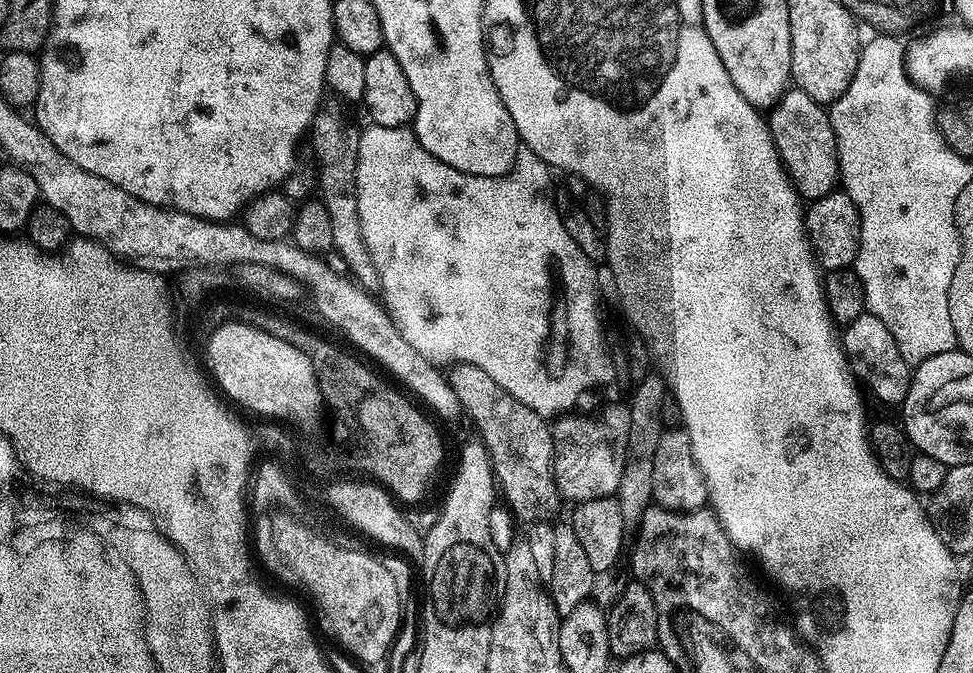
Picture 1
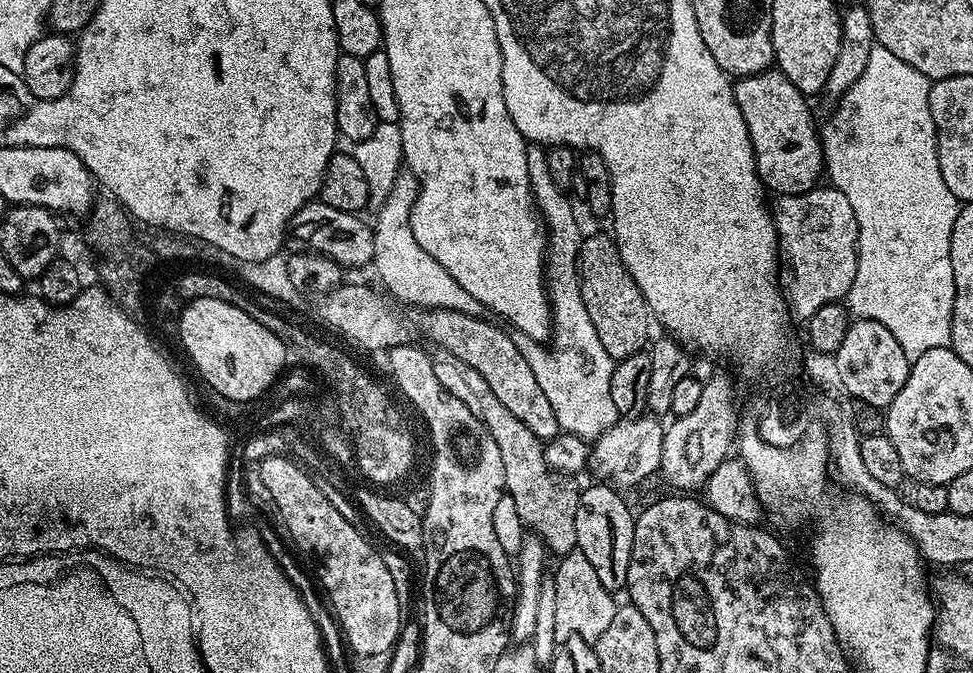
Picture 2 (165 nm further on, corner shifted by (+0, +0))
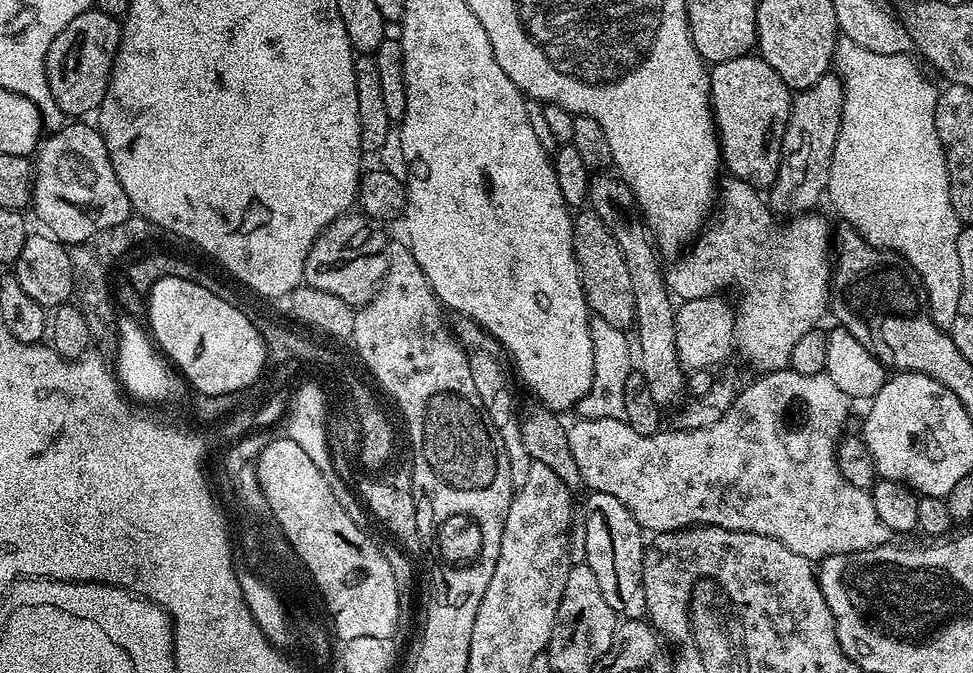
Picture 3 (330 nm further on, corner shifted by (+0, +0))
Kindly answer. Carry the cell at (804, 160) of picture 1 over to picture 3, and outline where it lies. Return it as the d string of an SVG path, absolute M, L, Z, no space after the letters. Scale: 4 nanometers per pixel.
M758 54L730 58L721 64L711 65L708 81L712 95L712 116L716 120L716 134L720 137L720 158L733 177L758 190L768 190L775 182L780 164L780 147L783 131L790 116L793 93L778 78L778 74Z

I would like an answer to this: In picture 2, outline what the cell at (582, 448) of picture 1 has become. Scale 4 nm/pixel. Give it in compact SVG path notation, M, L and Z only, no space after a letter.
M652 414L620 418L601 436L596 437L590 448L590 472L592 468L593 474L596 475L593 477L600 482L611 482L621 489L628 488L631 484L640 484L652 475L655 477L662 462L665 429L665 425L656 420L659 419Z

